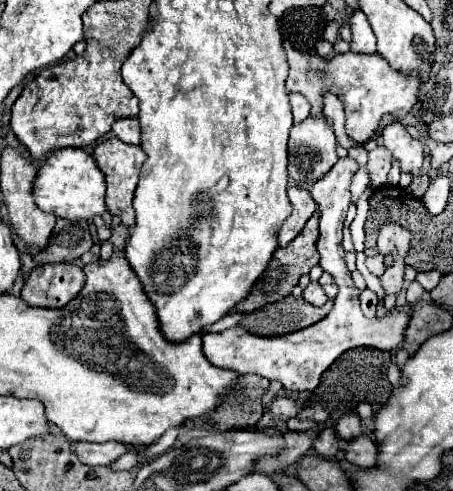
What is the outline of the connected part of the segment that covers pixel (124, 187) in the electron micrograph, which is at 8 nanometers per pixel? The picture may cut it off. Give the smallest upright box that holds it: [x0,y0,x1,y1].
[94,138,146,226]

